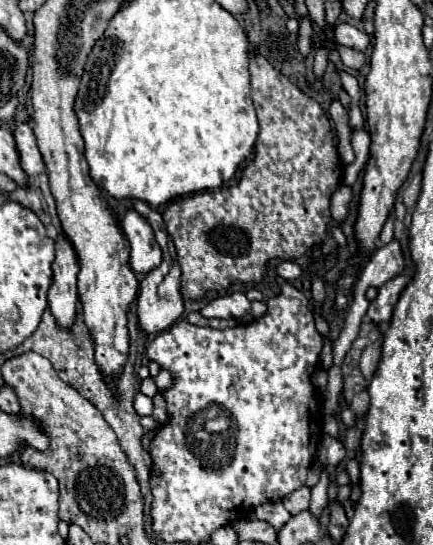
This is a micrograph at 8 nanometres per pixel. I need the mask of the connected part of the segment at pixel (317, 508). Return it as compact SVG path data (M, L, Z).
M323 471L321 473L321 479L319 479L319 483L311 489L311 513L313 515L321 515L321 511L323 511L323 507L327 505L327 485L329 485L329 473L327 471Z

